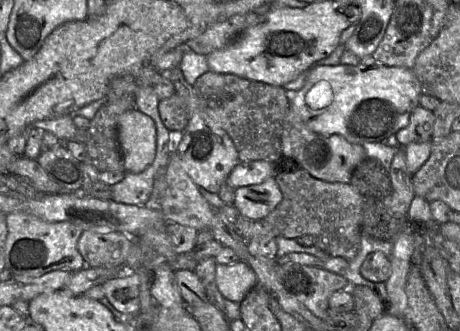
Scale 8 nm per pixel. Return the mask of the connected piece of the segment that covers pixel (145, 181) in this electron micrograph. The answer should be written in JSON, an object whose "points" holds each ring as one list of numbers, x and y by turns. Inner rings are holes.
{"points":[[153,119,156,130,157,130,157,147,156,147,156,154,152,164,146,168,144,171,134,174,134,173,126,173,124,179,111,186,112,191,112,200,117,203,123,203,128,205,136,205,136,206,151,206,150,205,150,197,153,190,154,181,160,171,164,171,167,167,169,161,169,150,168,146,164,147,163,149,159,148,159,140,160,140,160,133,159,133,159,126,155,119]]}

